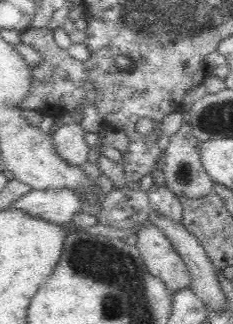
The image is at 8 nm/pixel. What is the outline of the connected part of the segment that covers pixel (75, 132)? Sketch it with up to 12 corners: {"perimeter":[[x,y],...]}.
{"perimeter":[[64,123],[51,136],[64,162],[84,167],[90,146],[78,123]]}

